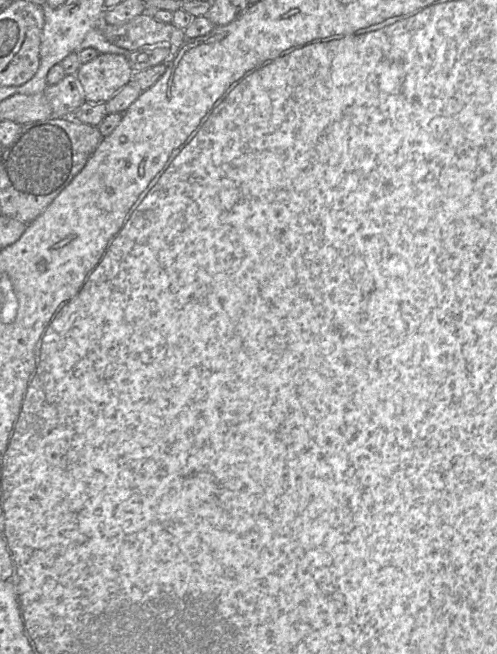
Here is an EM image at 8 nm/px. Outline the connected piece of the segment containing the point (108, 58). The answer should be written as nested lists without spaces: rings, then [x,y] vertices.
[[[99,54],[76,72],[84,99],[89,103],[107,103],[127,85],[134,72],[126,56]]]

